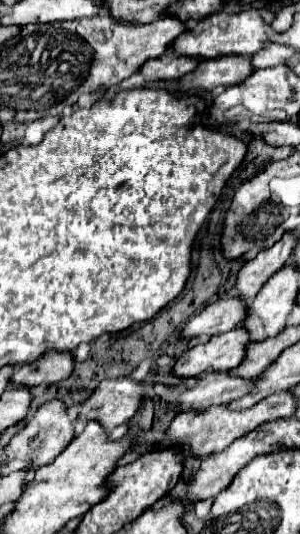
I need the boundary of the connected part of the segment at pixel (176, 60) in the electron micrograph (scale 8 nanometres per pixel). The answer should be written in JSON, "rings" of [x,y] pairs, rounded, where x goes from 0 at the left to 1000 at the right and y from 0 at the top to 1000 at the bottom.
{"rings":[[[550,99],[543,107],[490,114],[463,137],[483,144],[483,152],[563,152],[590,148],[603,140],[623,140],[637,129],[650,129],[650,118],[663,110],[630,110],[630,107],[597,107],[583,99]]]}

